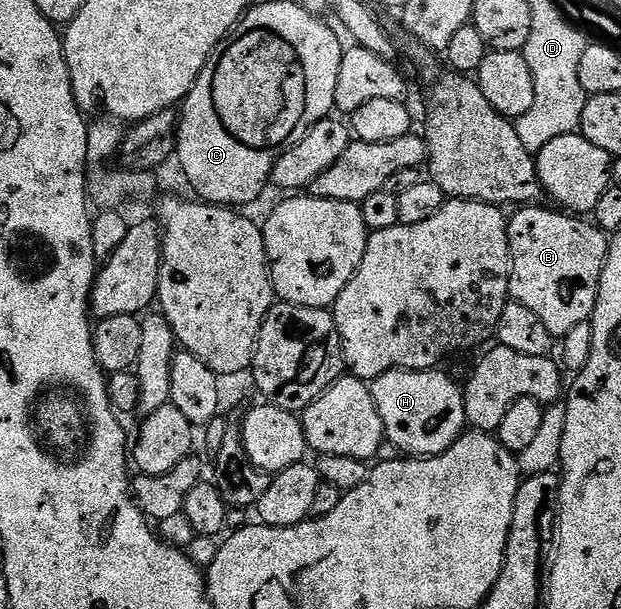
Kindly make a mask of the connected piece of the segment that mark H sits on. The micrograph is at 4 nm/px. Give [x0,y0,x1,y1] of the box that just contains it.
[371,369,468,457]

